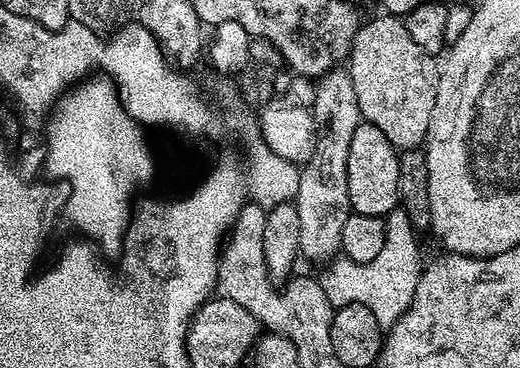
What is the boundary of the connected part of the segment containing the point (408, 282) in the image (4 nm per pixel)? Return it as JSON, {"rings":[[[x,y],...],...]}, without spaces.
{"rings":[[[393,219],[388,221],[387,251],[385,255],[375,258],[375,262],[360,264],[337,258],[324,269],[329,276],[329,288],[325,293],[334,309],[348,304],[362,304],[373,311],[382,329],[388,330],[411,306],[415,298],[415,286],[423,271],[423,259],[421,260],[421,252],[417,249],[418,233],[412,224],[400,222]]]}

